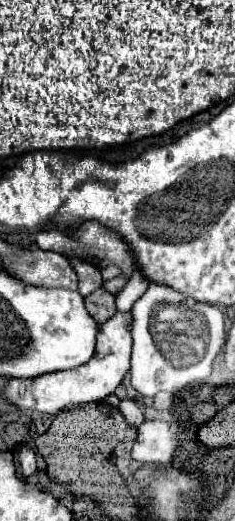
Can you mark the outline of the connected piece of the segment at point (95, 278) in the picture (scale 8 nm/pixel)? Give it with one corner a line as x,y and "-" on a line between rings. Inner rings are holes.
70,257
70,261
72,261
74,269
78,271
78,293
82,297
86,297
88,293
102,287
102,275
100,275
96,265
92,265
88,261
82,261
80,257

